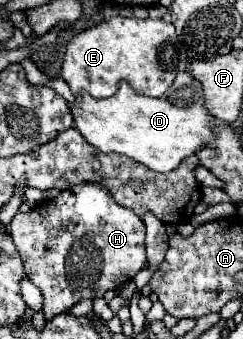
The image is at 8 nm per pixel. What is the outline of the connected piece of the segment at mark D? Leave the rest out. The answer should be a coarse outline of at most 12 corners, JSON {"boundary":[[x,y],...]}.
{"boundary":[[201,84],[69,104],[99,152],[167,174],[213,140]]}

